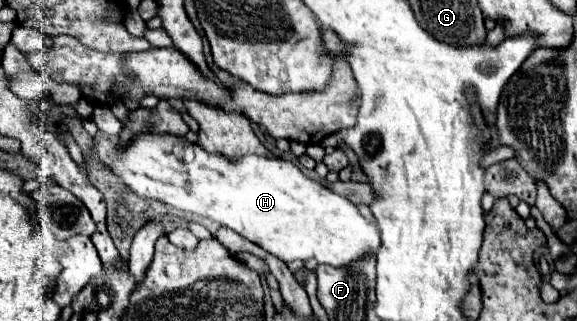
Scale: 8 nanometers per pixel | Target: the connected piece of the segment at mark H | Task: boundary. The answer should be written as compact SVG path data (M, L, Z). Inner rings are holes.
M140 134L128 148L116 150L108 140L98 138L94 144L96 156L110 166L120 180L134 190L142 198L154 198L168 206L194 212L200 216L208 216L222 226L232 228L240 236L248 238L250 242L262 246L272 256L280 258L282 262L292 260L310 260L314 258L318 264L330 264L334 268L350 266L366 258L368 254L376 254L380 248L380 232L376 224L368 222L360 212L358 206L350 200L334 194L320 182L304 176L292 162L280 158L262 158L262 156L244 156L238 162L226 160L220 154L208 154L198 144L190 144L186 138L168 136L168 134Z

